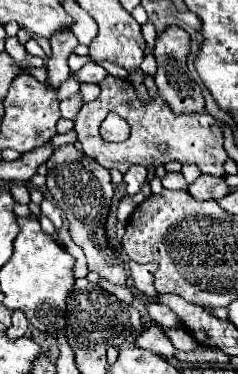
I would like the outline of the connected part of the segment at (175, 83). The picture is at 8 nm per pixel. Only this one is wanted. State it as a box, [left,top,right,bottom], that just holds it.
[155,27,205,113]

